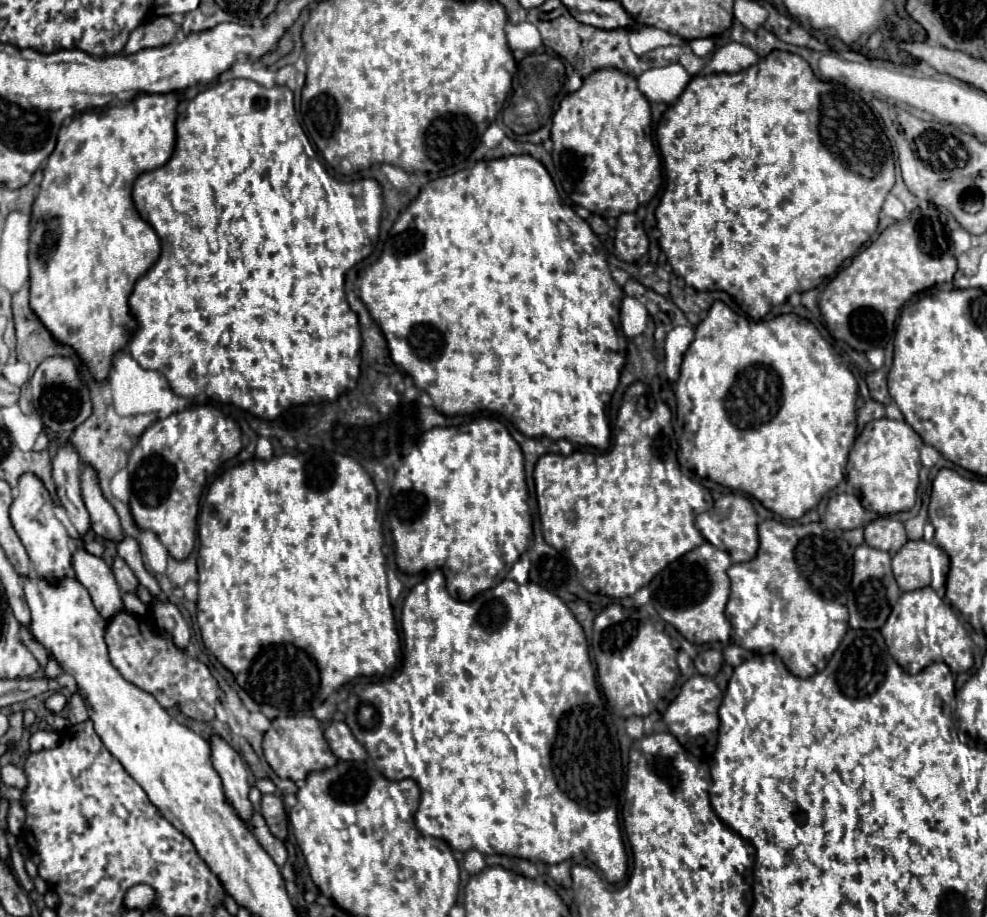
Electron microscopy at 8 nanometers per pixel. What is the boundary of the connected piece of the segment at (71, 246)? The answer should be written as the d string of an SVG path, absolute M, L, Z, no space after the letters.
M139 93L129 105L121 105L121 107L107 107L101 111L85 111L79 113L77 117L71 119L69 125L63 125L59 131L59 139L57 139L57 147L55 151L49 155L45 169L43 169L43 181L39 185L39 193L33 201L33 219L31 219L31 241L29 241L29 269L31 269L31 309L35 311L35 315L43 321L43 325L53 333L53 337L59 343L71 345L81 359L89 365L91 373L95 375L95 379L105 379L109 373L109 365L113 355L123 349L129 341L127 335L131 335L135 331L135 321L129 315L129 307L127 307L127 297L135 285L135 281L157 261L159 253L161 253L161 243L159 237L155 235L153 227L143 221L133 205L131 199L131 185L137 179L139 173L143 171L153 171L157 167L163 167L163 163L167 163L167 159L171 157L173 149L175 149L175 119L177 119L177 105L179 105L181 95L179 93L165 93L165 95L155 95L155 93Z

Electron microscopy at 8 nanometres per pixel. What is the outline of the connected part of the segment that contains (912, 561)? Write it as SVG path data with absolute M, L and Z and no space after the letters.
M907 541L893 555L893 575L901 591L913 591L919 587L940 590L945 586L950 560L935 543Z

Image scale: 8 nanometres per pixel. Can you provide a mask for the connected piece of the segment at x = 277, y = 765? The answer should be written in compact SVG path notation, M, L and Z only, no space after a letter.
M309 715L275 717L263 739L263 755L279 777L285 777L291 781L305 779L307 773L321 771L321 769L333 767L337 763L337 757L331 753L327 741L323 737L321 723Z

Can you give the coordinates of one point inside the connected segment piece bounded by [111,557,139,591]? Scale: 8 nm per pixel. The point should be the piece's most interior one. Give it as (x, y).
(127, 581)

